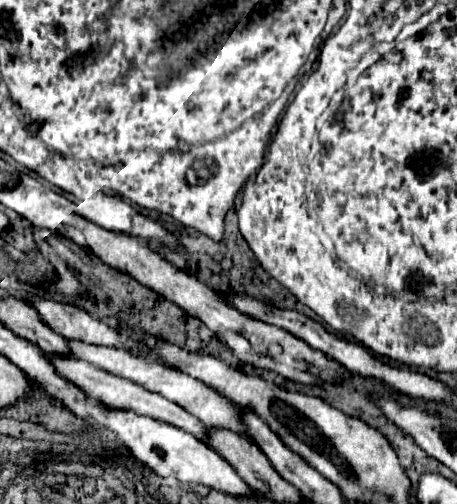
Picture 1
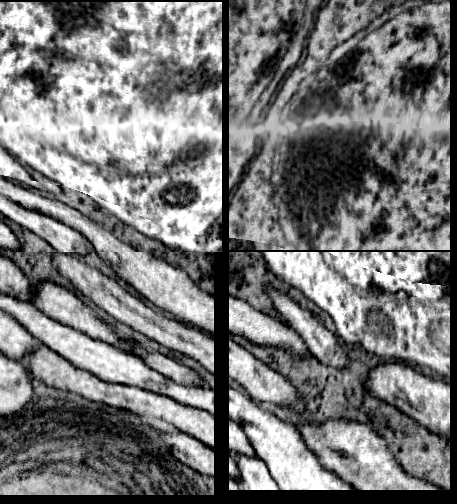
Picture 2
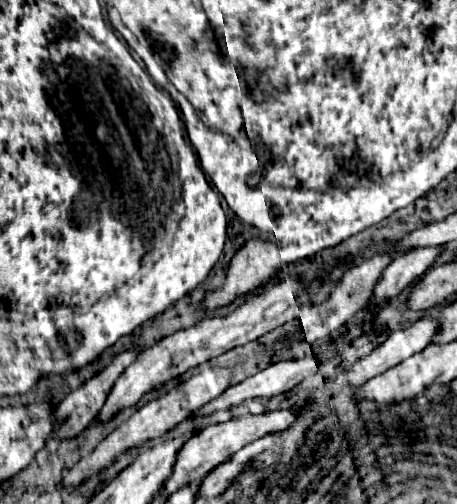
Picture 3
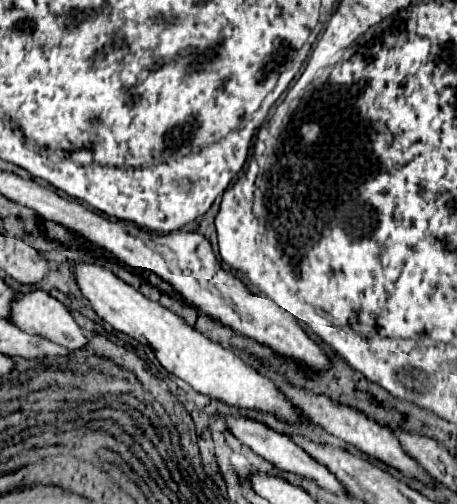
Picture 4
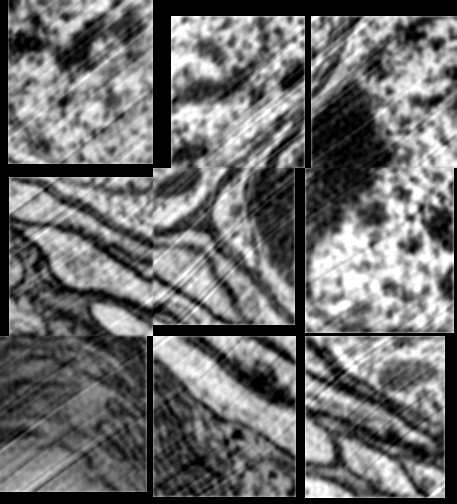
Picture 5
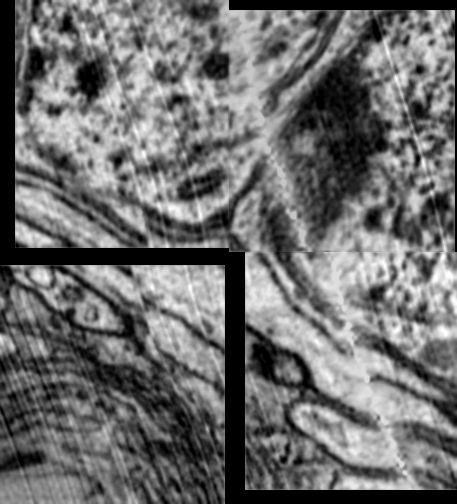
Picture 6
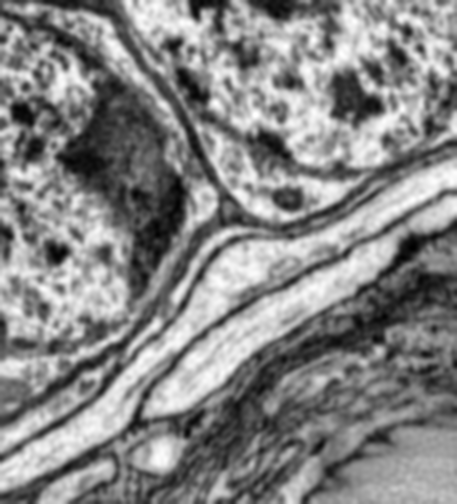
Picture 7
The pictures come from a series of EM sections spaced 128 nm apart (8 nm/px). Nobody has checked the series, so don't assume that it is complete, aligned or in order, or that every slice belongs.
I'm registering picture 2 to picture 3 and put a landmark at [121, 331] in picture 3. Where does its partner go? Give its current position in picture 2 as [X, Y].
[341, 330]

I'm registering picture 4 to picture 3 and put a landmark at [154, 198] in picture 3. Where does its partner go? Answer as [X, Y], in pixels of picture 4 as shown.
[292, 203]

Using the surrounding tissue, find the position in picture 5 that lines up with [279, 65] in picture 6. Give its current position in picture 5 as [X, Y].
[297, 91]

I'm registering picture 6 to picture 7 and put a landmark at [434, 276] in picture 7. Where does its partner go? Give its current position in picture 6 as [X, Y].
[30, 319]

